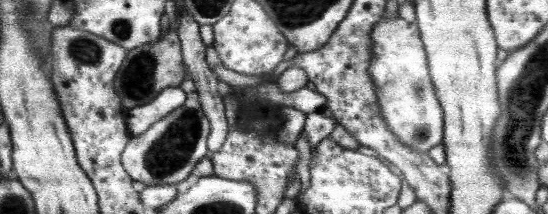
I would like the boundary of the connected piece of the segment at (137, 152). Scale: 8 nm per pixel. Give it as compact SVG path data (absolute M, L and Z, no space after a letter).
M189 92L182 107L163 117L148 132L131 137L122 153L122 165L135 181L141 181L146 186L177 184L207 155L209 133L210 123L205 117L198 93Z

